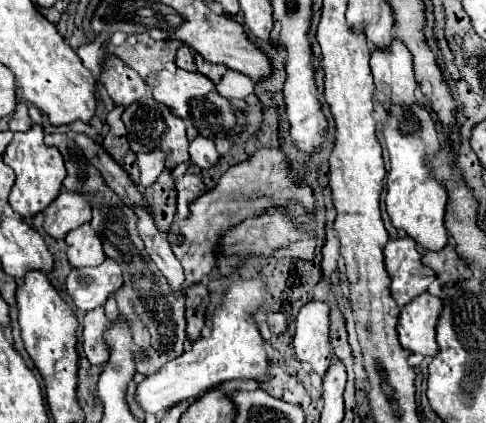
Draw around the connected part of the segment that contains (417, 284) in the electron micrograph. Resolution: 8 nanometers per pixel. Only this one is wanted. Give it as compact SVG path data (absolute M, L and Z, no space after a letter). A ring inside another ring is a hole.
M410 236L402 240L396 238L386 244L384 264L390 276L390 296L400 308L424 294L436 280L434 272L422 264L422 252Z

